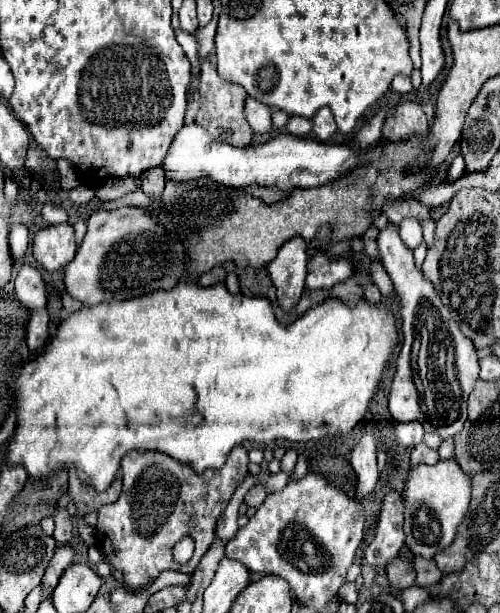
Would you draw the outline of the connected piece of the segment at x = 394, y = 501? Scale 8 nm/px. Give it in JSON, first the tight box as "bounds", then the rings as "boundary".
{"bounds":[365,492,405,570],"boundary":[[[389,492],[383,498],[377,534],[373,542],[367,546],[365,558],[373,566],[373,570],[385,570],[387,564],[401,554],[403,546],[405,546],[403,500],[397,492]]]}

